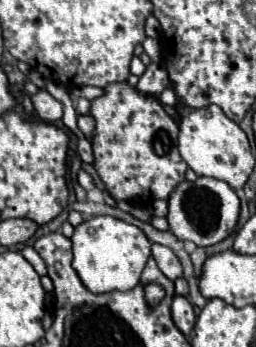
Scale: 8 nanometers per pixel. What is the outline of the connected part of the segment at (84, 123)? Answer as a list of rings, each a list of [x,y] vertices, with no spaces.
[[[88,113],[88,115],[78,115],[78,129],[84,133],[84,137],[88,141],[92,141],[92,133],[94,133],[94,127],[96,127],[96,121],[94,117]]]

